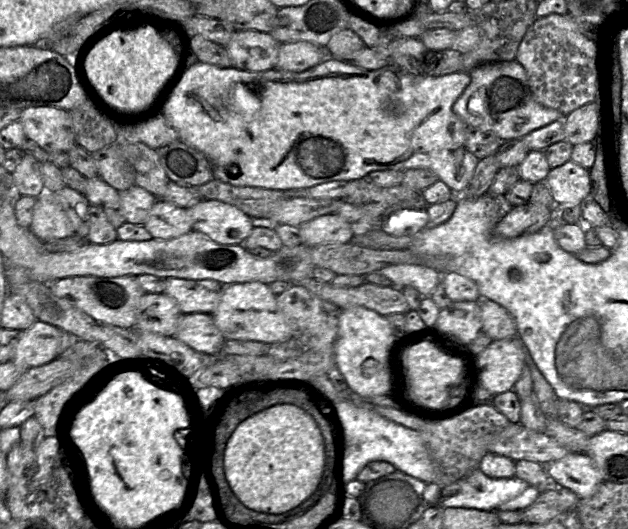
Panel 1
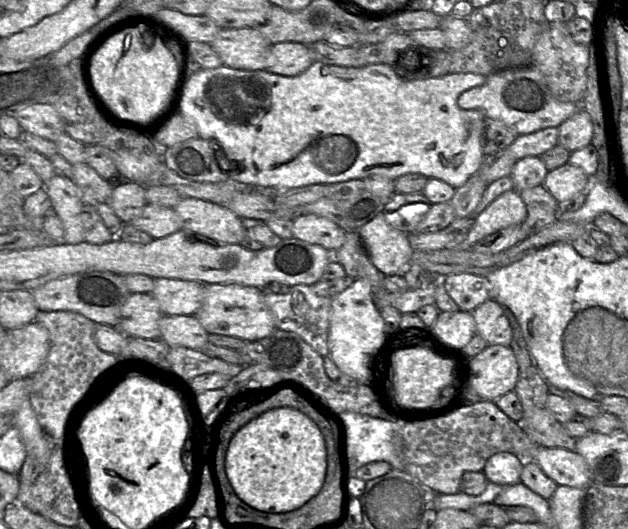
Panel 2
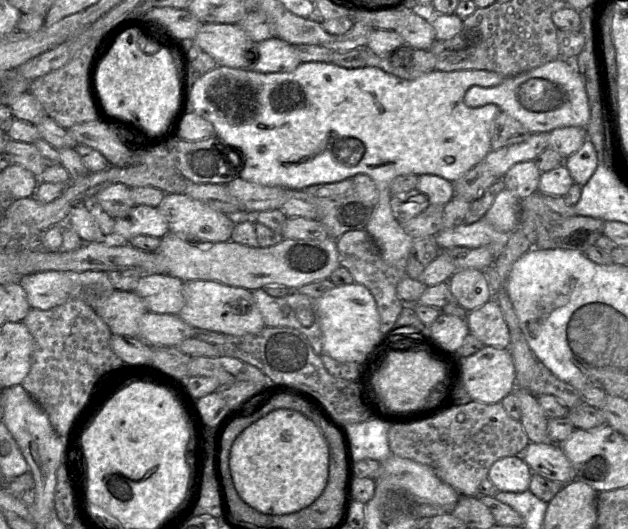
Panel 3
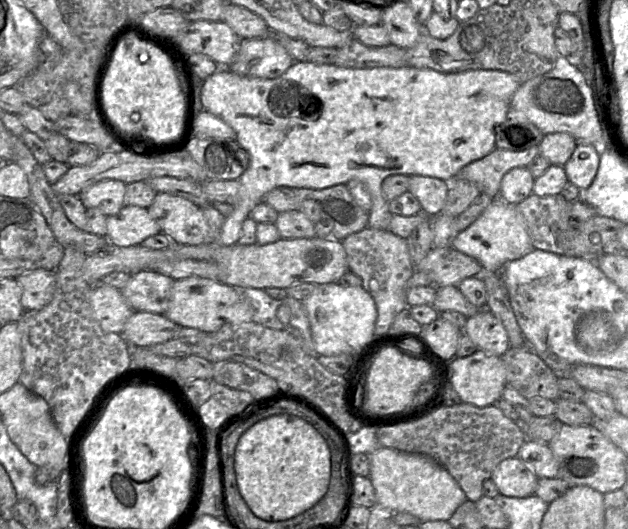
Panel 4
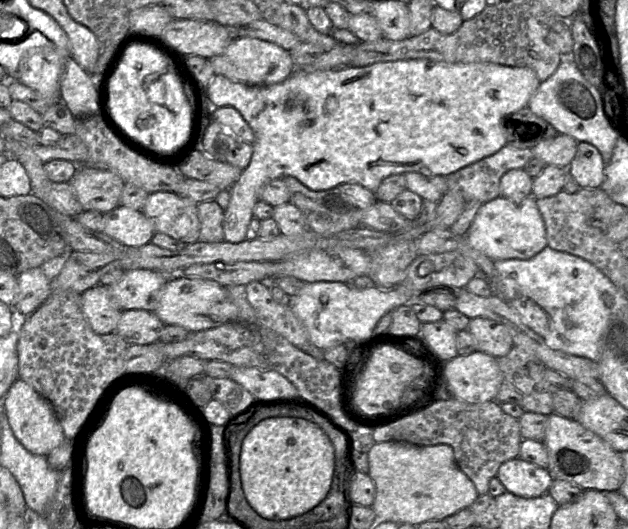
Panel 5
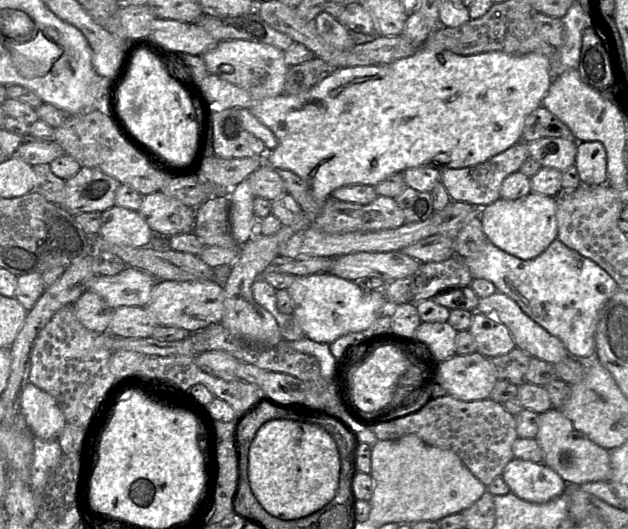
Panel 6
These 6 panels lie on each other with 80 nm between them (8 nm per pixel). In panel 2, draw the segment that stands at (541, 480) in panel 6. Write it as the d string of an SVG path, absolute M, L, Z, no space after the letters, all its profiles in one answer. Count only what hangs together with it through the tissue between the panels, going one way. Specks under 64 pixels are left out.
M500 452L491 456L483 468L488 481L502 486L511 486L520 482L525 460L514 453Z

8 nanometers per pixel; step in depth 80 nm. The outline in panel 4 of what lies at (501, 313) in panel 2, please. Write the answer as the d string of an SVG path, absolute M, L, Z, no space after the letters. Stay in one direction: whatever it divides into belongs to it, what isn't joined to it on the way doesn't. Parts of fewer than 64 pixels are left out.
M487 308L467 318L463 329L478 350L502 357L510 348L509 336L500 320Z

